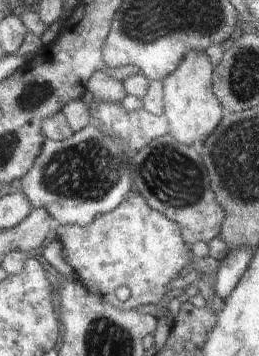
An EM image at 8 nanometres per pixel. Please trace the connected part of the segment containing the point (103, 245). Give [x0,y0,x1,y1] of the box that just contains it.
[54,193,220,310]

